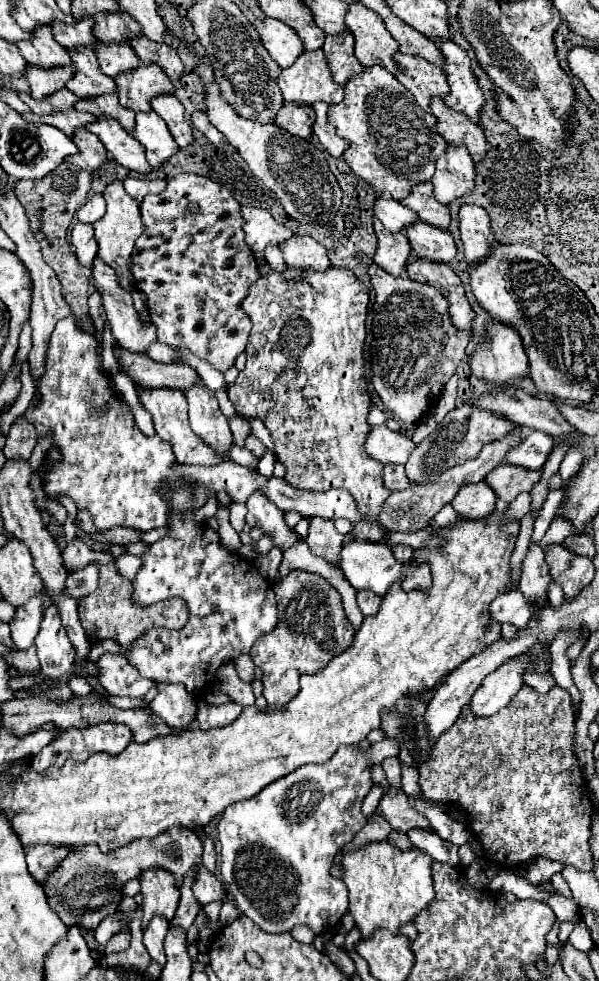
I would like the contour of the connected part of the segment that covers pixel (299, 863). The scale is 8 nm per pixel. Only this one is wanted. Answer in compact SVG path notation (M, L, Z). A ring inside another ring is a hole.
M390 740L370 744L366 750L360 746L340 746L328 762L318 766L300 766L286 778L266 786L250 800L226 806L218 822L218 838L222 846L220 878L226 882L228 892L232 892L236 906L244 916L270 934L290 932L298 924L306 924L316 934L322 934L342 920L348 910L348 894L344 894L344 882L330 876L334 856L340 852L340 840L334 838L346 828L362 828L366 824L360 808L374 786L370 766L382 764L384 758L396 754L398 744Z

